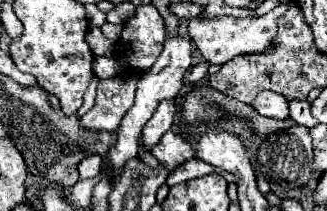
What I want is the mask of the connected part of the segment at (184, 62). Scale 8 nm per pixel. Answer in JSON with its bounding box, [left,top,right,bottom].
[109,20,191,172]

